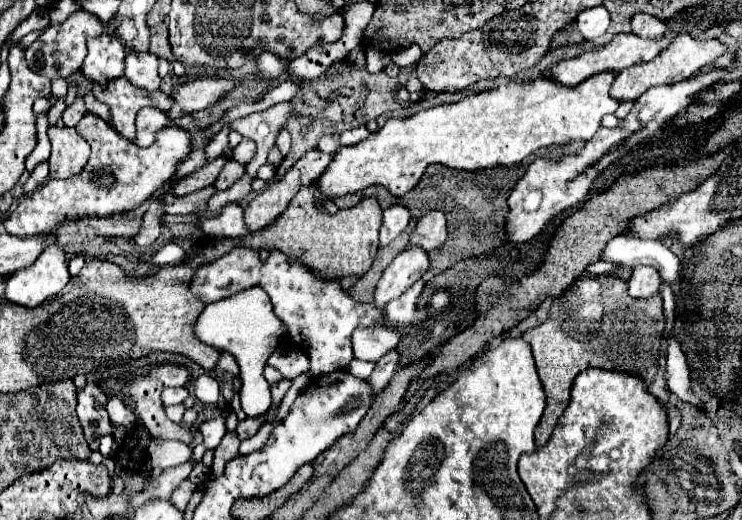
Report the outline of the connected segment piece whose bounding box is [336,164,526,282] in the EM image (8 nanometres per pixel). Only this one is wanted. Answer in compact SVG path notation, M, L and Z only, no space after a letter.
M516 164L510 168L504 168L504 166L488 168L488 170L478 170L478 172L458 172L458 170L452 170L446 166L430 166L426 170L424 178L420 180L420 186L416 186L416 190L412 190L412 194L406 194L404 198L392 198L392 194L388 194L388 190L384 190L382 186L370 186L368 190L362 190L360 194L336 198L336 206L352 208L364 198L376 198L384 210L392 204L406 206L416 220L422 218L428 210L442 210L446 214L450 228L448 228L448 238L446 238L444 246L440 250L428 252L430 268L422 276L422 280L428 282L434 276L438 276L440 272L454 266L456 262L486 254L492 248L506 242L504 240L504 214L508 210L506 198L512 192L512 188L516 186L516 182L524 176L524 172L526 170L522 164Z

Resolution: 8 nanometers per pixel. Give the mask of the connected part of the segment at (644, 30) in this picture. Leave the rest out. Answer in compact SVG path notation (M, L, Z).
M636 14L632 18L632 34L640 36L640 38L652 38L652 40L658 40L666 34L668 26L654 18L654 16L648 16L648 14Z

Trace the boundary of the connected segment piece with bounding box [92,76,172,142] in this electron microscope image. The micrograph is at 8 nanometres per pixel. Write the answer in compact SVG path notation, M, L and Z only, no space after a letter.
M124 76L112 82L108 90L100 90L100 86L92 88L96 100L104 102L110 108L110 124L112 128L126 140L136 138L136 114L146 108L154 106L160 108L164 114L170 112L172 108L172 98L166 96L164 92L156 90L152 94L144 94L144 90L136 90Z

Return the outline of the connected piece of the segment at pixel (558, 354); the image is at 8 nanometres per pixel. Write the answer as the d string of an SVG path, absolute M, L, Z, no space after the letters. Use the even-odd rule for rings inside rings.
M582 276L558 300L552 302L548 320L538 328L526 330L522 338L532 346L538 376L546 392L546 410L536 428L536 448L544 446L568 406L570 386L586 368L618 370L638 376L646 386L658 370L658 348L664 334L662 296L646 300L628 296L628 284L614 276Z

